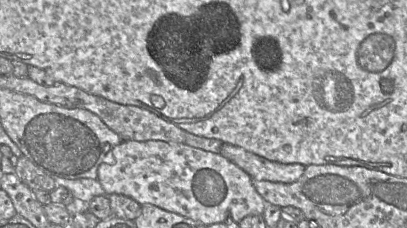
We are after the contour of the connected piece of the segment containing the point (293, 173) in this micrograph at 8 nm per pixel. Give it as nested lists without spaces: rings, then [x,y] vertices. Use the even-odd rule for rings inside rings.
[[[223,143],[219,154],[244,170],[254,180],[290,184],[301,178],[305,171],[305,166],[302,164],[270,161],[241,147],[227,143]]]

